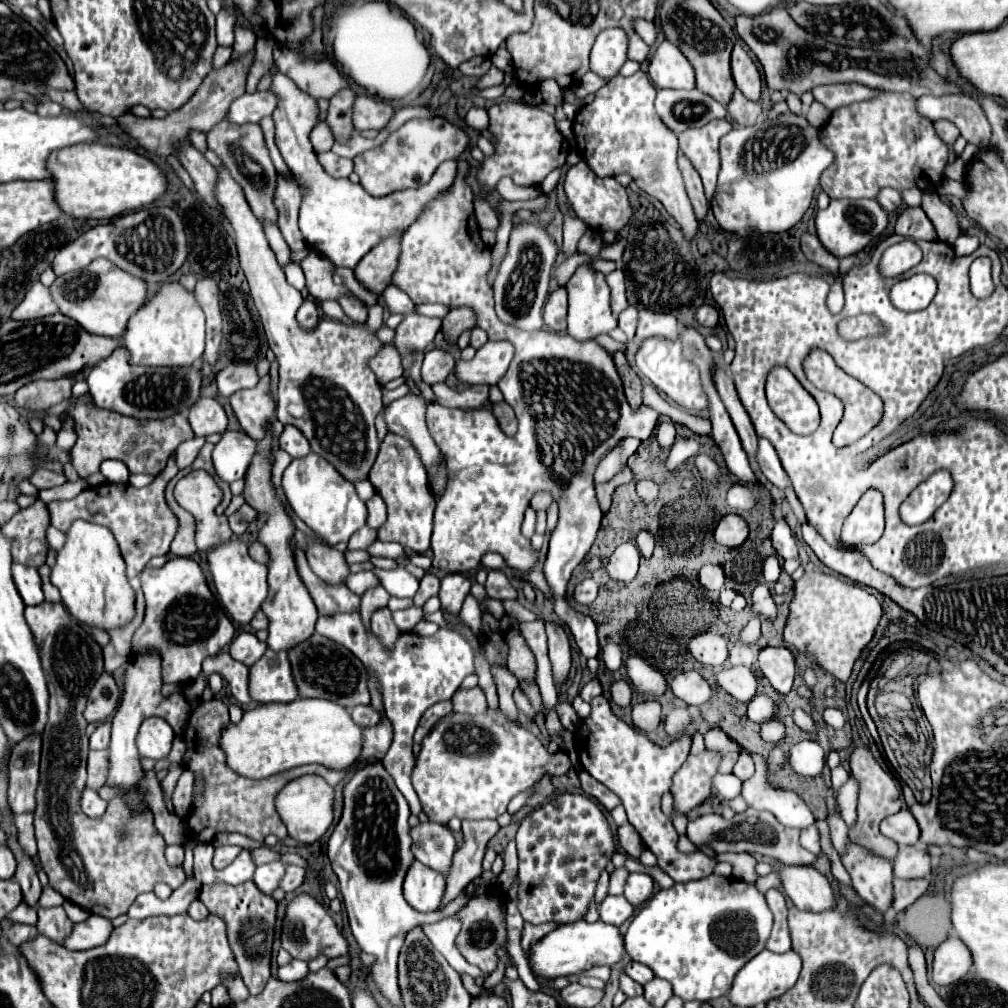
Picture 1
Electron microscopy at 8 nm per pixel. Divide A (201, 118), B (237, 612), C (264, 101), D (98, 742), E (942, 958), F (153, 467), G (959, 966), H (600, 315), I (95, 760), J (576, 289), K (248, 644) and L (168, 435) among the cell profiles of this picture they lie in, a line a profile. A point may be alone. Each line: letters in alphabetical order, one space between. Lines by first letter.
A
B
C
D
E G
F L
H J
I
K

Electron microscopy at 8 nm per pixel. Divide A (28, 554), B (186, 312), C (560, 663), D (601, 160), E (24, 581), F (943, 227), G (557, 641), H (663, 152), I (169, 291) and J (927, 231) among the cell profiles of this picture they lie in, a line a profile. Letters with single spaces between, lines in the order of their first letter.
A
B I
C G
D H
E
F
J

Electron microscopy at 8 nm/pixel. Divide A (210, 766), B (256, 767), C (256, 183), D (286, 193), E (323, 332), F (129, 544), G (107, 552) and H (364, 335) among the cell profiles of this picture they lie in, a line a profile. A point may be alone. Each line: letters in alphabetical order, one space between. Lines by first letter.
A
B
C
D
E H
F
G

